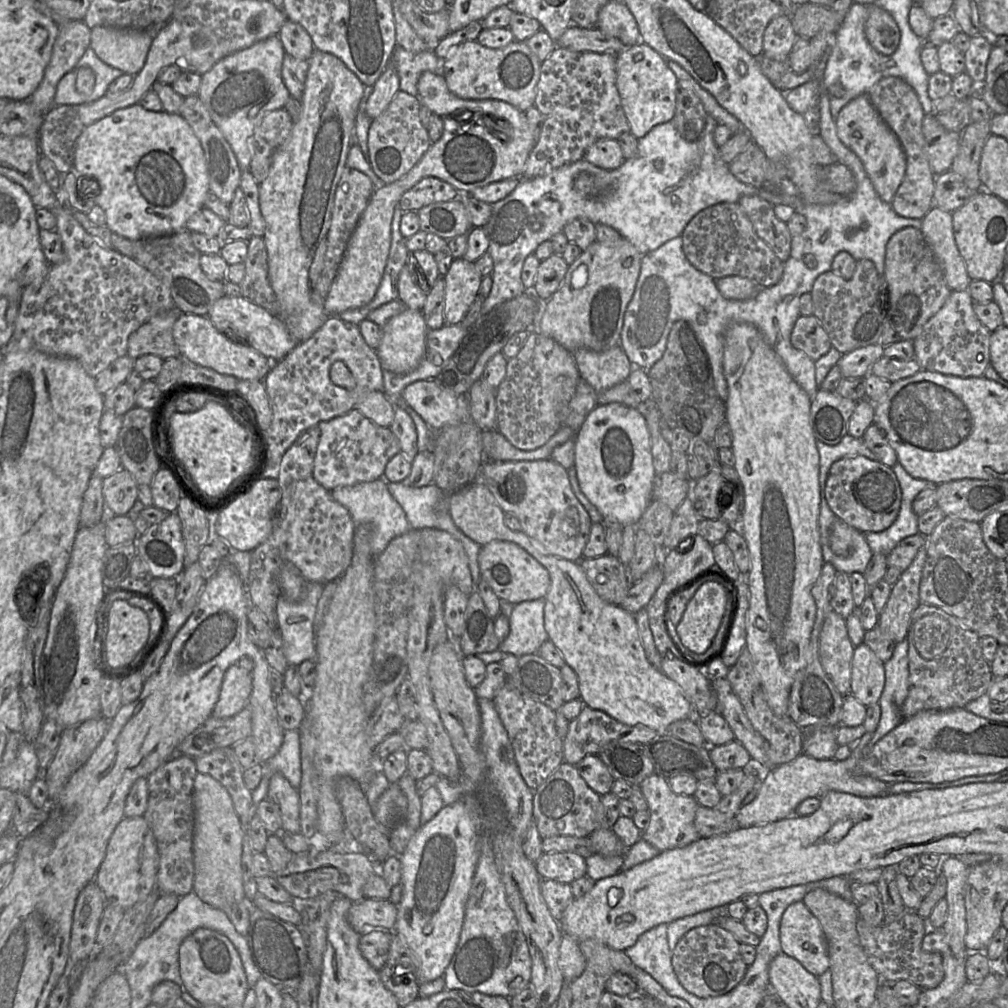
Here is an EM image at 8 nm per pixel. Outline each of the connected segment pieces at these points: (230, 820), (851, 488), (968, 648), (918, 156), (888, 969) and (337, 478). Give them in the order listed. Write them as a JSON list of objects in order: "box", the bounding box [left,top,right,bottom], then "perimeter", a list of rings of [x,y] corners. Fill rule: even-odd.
[{"box":[193,773,253,937],"perimeter":[[[197,773],[194,779],[194,835],[193,835],[193,863],[194,882],[193,891],[201,901],[213,908],[223,911],[236,931],[246,937],[250,923],[250,913],[253,902],[248,900],[243,888],[243,871],[241,864],[242,841],[244,830],[237,816],[232,799],[226,788],[209,774]]]},{"box":[825,456,902,533],"perimeter":[[[865,456],[834,462],[826,480],[825,497],[835,515],[862,533],[882,532],[896,520],[902,500],[899,481],[891,467]]]},{"box":[900,603,994,719],"perimeter":[[[920,603],[910,619],[906,636],[908,640],[909,690],[900,711],[908,719],[924,710],[950,710],[965,706],[988,691],[994,677],[982,653],[981,638],[971,629],[964,627],[958,619],[940,607]],[[927,614],[936,614],[946,620],[951,629],[948,648],[938,657],[925,660],[916,650],[914,644],[913,624]]]},{"box":[868,76,936,219],"perimeter":[[[888,76],[879,80],[868,92],[873,106],[899,139],[906,156],[906,171],[891,202],[893,210],[900,216],[922,219],[934,205],[936,175],[932,172],[927,147],[922,133],[925,116],[917,93],[911,85],[900,77]]]},{"box":[857,908,945,990],"perimeter":[[[907,908],[899,915],[899,919],[879,927],[871,927],[863,919],[859,919],[857,932],[864,952],[882,982],[894,983],[905,980],[924,990],[934,989],[943,981],[945,971],[942,955],[922,949],[922,942],[926,935],[925,919],[916,911]]]},{"box":[312,408,401,491],"perimeter":[[[357,408],[322,421],[320,438],[314,457],[312,477],[329,491],[341,486],[371,482],[384,478],[389,460],[401,452],[397,437],[390,427],[382,427],[365,417]]]}]

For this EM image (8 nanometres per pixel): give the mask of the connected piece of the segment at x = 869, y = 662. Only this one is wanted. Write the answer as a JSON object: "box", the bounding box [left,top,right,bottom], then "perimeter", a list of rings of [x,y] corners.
{"box":[850,644,885,707],"perimeter":[[[866,644],[855,647],[850,694],[866,707],[879,702],[885,685],[884,665]]]}

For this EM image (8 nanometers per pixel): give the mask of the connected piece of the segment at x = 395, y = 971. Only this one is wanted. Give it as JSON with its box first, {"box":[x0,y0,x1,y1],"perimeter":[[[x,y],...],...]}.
{"box":[378,965,420,1007],"perimeter":[[[385,965],[378,973],[383,985],[395,996],[399,1007],[408,1005],[418,997],[420,983],[411,970]]]}

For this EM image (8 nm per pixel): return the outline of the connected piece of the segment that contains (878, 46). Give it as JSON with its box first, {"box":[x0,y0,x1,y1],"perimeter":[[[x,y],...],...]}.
{"box":[865,5,900,55],"perimeter":[[[875,5],[870,6],[865,34],[869,44],[883,55],[893,54],[900,43],[897,23],[889,12]]]}

